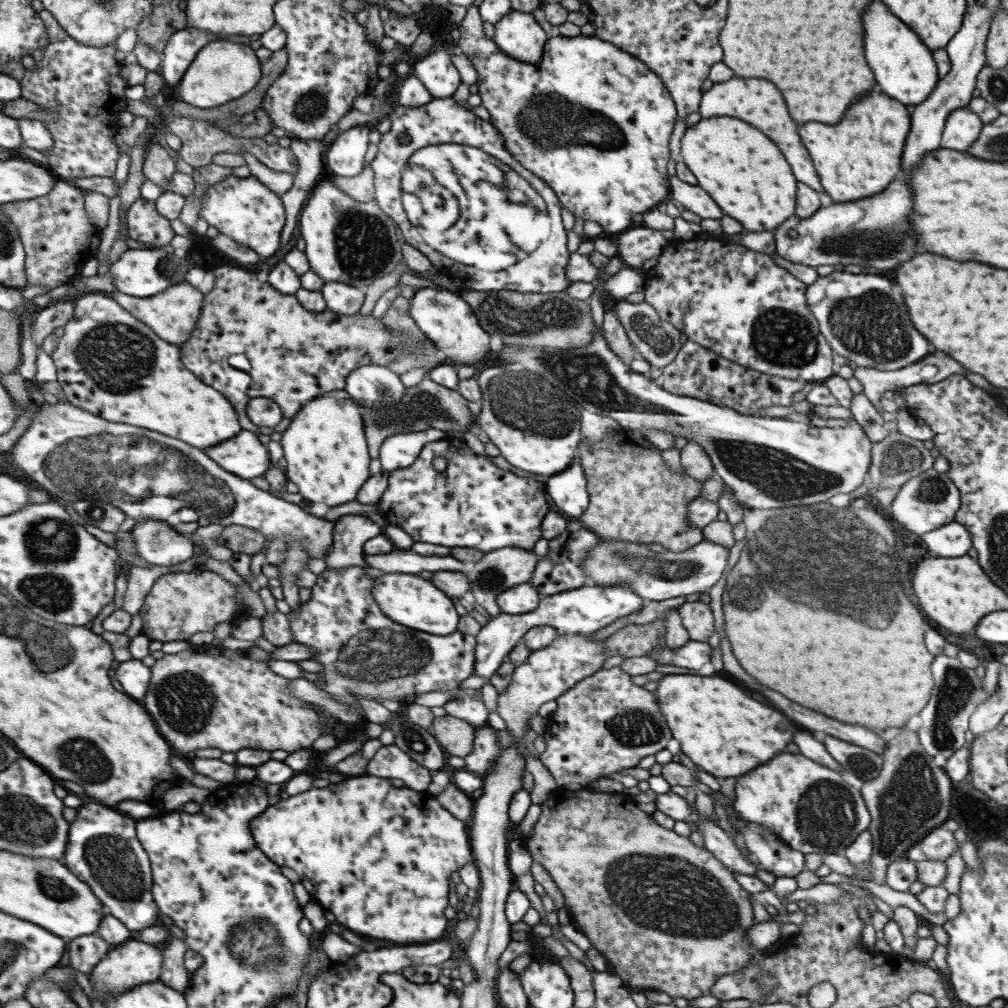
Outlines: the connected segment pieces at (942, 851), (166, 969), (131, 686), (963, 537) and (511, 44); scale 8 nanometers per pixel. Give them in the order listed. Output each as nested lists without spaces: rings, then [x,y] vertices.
[[[939,826],[931,829],[921,840],[910,846],[904,859],[913,862],[944,862],[945,858],[949,858],[958,849],[953,832]]]
[[[169,936],[165,940],[158,980],[165,986],[184,994],[190,983],[190,972],[183,967],[186,944],[180,937]]]
[[[139,660],[120,663],[115,670],[115,678],[121,684],[123,692],[131,698],[143,698],[150,678],[150,668]]]
[[[951,521],[921,536],[929,552],[941,558],[957,558],[967,554],[972,547],[971,535],[961,524]]]
[[[510,10],[494,24],[492,40],[507,57],[537,66],[547,41],[545,34],[530,13]]]

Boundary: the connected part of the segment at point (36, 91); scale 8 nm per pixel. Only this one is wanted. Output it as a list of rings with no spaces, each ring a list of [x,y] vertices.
[[[48,10],[37,12],[46,28],[46,44],[42,50],[41,61],[34,62],[34,68],[25,69],[21,77],[20,96],[24,100],[41,106],[43,112],[55,114],[55,121],[43,123],[50,130],[53,146],[41,152],[49,164],[48,170],[58,180],[72,182],[73,178],[86,178],[92,176],[111,178],[115,171],[115,162],[118,158],[118,148],[114,143],[114,134],[119,128],[118,114],[125,110],[127,100],[123,96],[123,85],[120,76],[119,62],[115,60],[114,43],[105,47],[87,47],[75,41],[59,26]]]

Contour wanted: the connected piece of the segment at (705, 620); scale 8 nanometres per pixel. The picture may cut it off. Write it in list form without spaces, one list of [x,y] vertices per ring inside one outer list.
[[[696,600],[685,601],[678,607],[683,628],[689,638],[697,642],[707,642],[707,638],[713,634],[713,615],[709,605]]]

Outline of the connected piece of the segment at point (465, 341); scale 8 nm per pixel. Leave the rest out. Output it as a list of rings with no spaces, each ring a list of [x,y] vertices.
[[[416,288],[408,300],[409,317],[425,337],[440,351],[441,358],[453,365],[477,364],[489,354],[489,335],[481,330],[470,306],[447,289]]]

